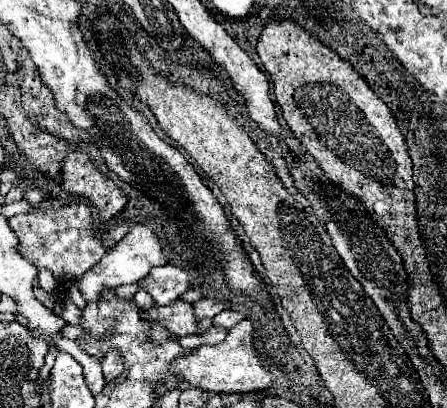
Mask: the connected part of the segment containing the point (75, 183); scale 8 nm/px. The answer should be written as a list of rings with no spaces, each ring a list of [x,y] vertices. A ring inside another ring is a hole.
[[[69,153],[61,163],[63,189],[69,195],[85,197],[99,211],[101,221],[115,217],[127,203],[123,191],[105,177],[85,153]]]

